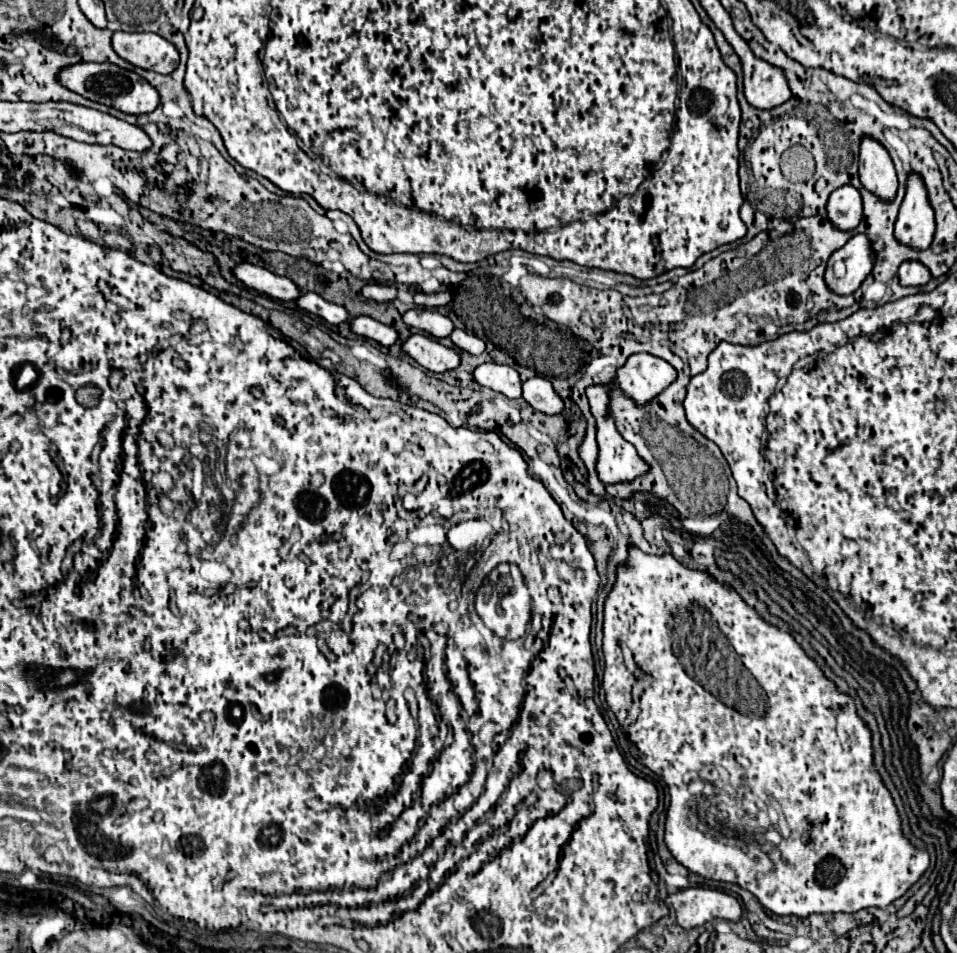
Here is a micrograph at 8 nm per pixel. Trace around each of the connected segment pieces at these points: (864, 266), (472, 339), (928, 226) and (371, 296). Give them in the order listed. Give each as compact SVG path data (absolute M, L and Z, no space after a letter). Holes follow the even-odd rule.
M864 234L852 236L840 250L836 250L826 264L824 282L834 294L852 294L862 284L864 276L872 270L872 256L870 256L870 242ZM842 264L844 274L836 276L834 266Z
M458 328L450 334L450 340L454 342L456 348L460 348L460 350L464 350L464 352L470 352L470 354L474 354L474 356L482 354L484 348L486 348L486 344L484 344L478 336L468 334L468 332L464 332L464 330L458 330Z
M910 176L906 196L894 224L894 238L908 248L926 250L932 242L932 232L934 216L932 206L928 204L928 194L924 192L922 180L918 176Z
M366 284L362 288L362 294L368 300L376 300L376 302L388 302L396 298L396 288L394 286L386 286L386 284Z

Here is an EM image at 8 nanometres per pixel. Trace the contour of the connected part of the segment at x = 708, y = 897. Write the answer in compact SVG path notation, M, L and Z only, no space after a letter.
M684 888L666 898L676 910L676 920L684 930L702 926L710 920L740 922L744 910L738 898L712 888Z

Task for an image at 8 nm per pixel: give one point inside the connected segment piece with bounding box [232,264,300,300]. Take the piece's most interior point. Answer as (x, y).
(255, 277)

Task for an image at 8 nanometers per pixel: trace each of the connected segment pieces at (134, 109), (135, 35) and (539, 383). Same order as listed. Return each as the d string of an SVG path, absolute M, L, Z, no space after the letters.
M76 62L76 64L68 64L64 68L60 68L60 72L56 74L56 82L80 96L84 96L86 100L92 100L92 102L100 102L104 106L110 106L110 108L116 108L124 114L148 114L152 112L160 98L158 98L158 92L142 78L138 76L136 72L132 70L122 70L114 64L90 64L90 62Z
M114 32L112 48L132 66L164 76L174 72L180 60L174 44L152 32Z
M534 376L526 382L522 382L522 398L538 412L544 414L558 414L562 410L562 400L554 392L550 380L542 376Z

